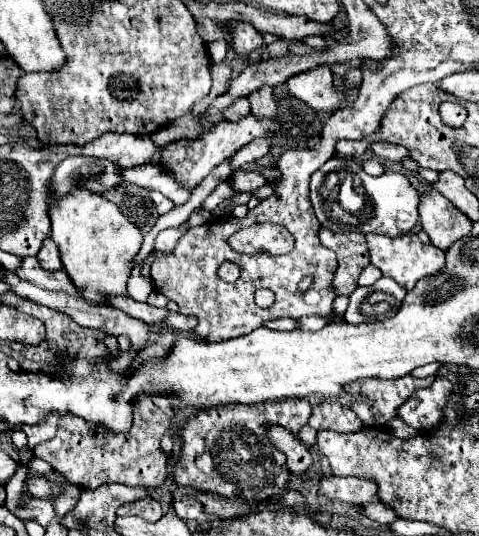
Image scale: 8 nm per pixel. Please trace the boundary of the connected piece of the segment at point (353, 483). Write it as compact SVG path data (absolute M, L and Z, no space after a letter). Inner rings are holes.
M324 477L320 481L320 495L354 505L380 501L376 481L362 477Z

